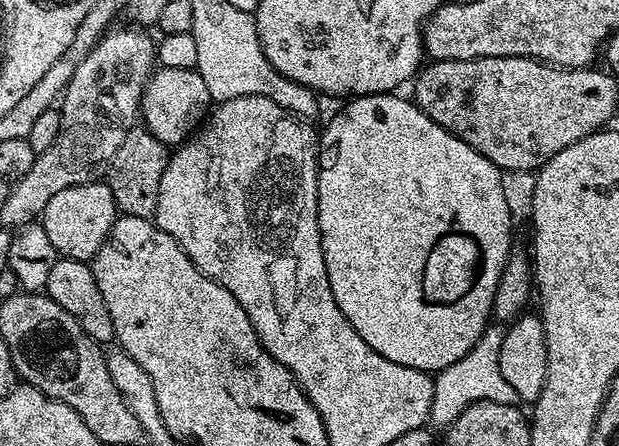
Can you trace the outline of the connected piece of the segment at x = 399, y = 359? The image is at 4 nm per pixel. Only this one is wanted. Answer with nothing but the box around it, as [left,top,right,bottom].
[317,93,513,373]

